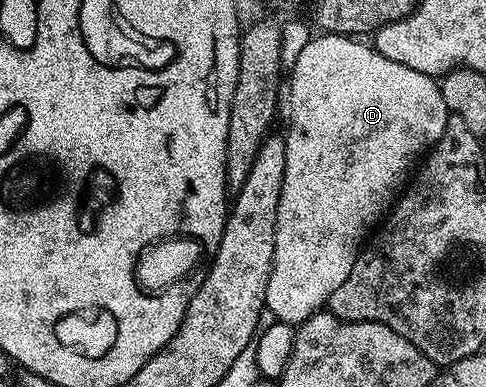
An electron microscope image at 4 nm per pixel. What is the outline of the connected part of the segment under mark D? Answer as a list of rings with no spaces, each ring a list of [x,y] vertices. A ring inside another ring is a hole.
[[[317,33],[308,41],[306,48],[302,48],[302,52],[298,52],[296,63],[290,68],[292,79],[289,82],[287,79],[286,82],[288,130],[286,129],[284,134],[286,176],[282,180],[282,196],[278,200],[274,264],[270,272],[270,284],[266,284],[266,300],[264,301],[267,313],[269,315],[272,313],[272,318],[277,323],[299,324],[305,322],[311,314],[321,313],[327,307],[330,296],[334,296],[334,291],[350,276],[356,258],[365,245],[370,231],[391,211],[398,195],[405,189],[410,178],[407,170],[411,171],[421,161],[422,156],[427,155],[428,151],[435,146],[450,117],[446,108],[446,100],[442,100],[439,85],[434,84],[434,80],[429,74],[414,72],[410,68],[406,68],[406,64],[394,64],[394,60],[386,60],[386,56],[382,56],[376,51],[375,45],[368,43],[367,46],[364,42],[367,41],[357,40],[346,34]]]

